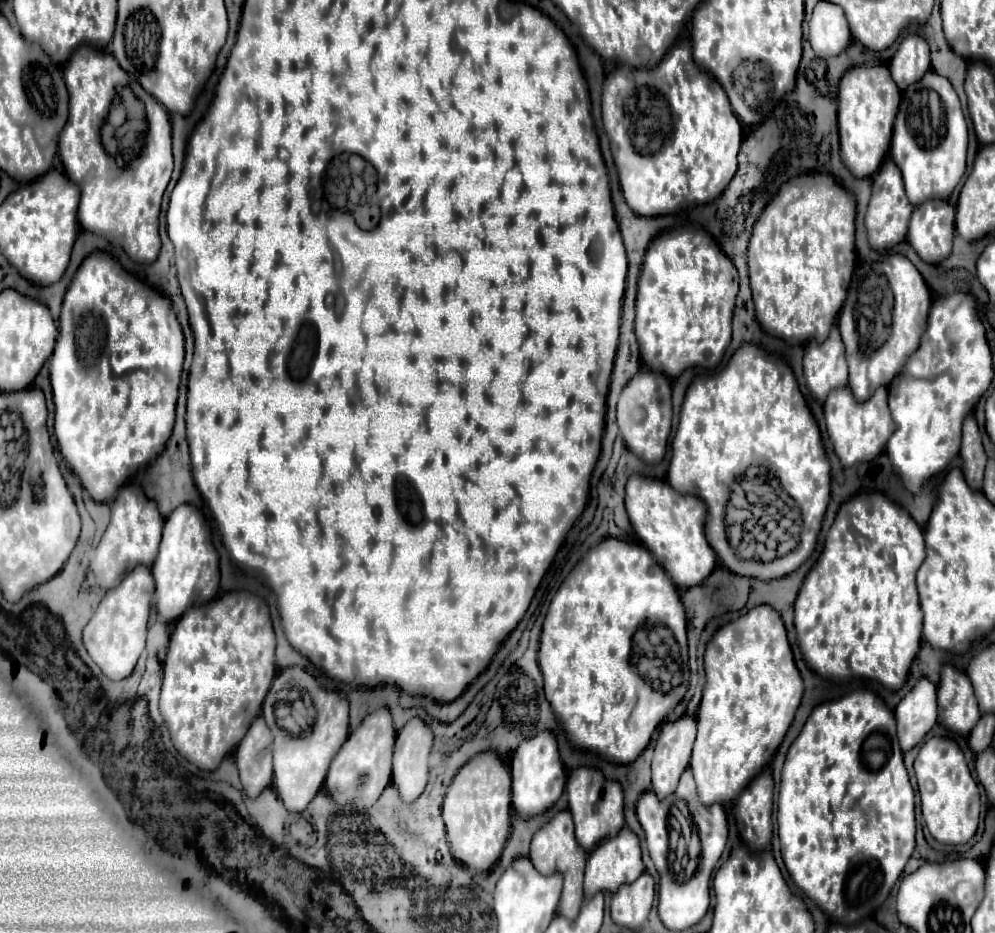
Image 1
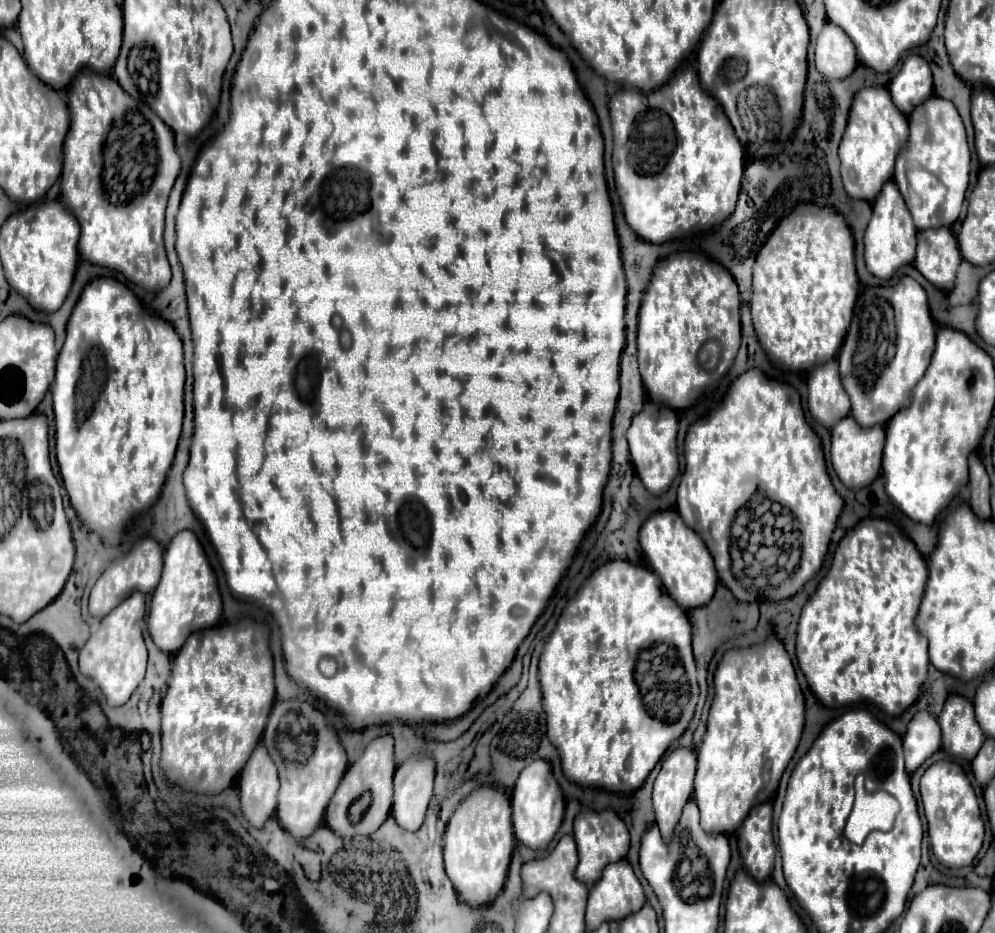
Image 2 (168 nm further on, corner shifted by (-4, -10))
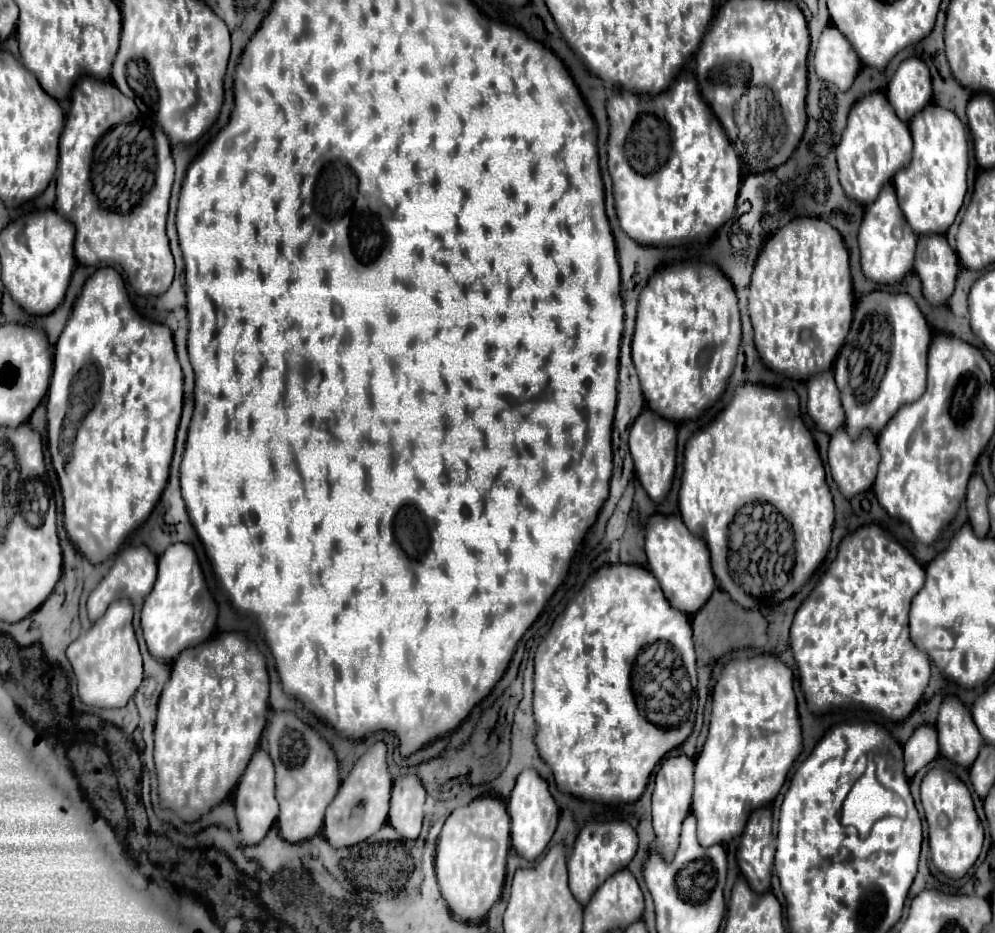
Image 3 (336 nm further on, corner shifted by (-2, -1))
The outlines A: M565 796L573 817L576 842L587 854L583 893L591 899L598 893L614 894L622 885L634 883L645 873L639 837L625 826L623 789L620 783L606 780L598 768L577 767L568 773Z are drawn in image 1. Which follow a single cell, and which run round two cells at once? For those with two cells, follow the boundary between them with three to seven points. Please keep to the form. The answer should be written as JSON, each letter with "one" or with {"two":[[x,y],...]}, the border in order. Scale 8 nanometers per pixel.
{"A":{"two":[[625,826],[611,838],[604,839],[587,854]]}}

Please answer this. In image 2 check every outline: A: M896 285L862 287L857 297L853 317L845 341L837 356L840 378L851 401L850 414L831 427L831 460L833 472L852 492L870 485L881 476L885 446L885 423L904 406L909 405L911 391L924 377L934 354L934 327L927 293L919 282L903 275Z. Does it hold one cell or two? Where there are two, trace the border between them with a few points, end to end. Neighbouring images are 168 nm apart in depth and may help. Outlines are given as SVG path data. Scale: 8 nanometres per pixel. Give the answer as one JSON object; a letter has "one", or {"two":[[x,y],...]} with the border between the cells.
{"A":{"two":[[851,413],[851,416],[862,426],[872,426],[877,423],[884,424]]}}

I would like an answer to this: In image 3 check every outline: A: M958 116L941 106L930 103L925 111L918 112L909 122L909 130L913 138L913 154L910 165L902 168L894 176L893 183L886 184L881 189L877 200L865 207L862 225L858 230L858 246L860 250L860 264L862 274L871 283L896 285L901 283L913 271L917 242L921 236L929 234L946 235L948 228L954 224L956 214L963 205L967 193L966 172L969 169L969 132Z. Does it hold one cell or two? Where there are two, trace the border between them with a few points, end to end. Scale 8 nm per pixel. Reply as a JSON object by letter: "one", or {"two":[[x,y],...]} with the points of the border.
{"A":{"two":[[893,183],[894,194],[902,215],[918,237]]}}

